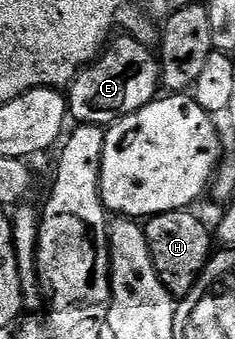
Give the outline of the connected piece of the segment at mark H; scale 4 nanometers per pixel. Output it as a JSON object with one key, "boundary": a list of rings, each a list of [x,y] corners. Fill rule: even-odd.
{"boundary":[[[190,210],[161,212],[159,216],[149,217],[144,224],[148,250],[151,251],[156,273],[159,274],[160,282],[164,282],[170,295],[175,298],[186,296],[194,289],[199,274],[206,269],[206,264],[216,248],[211,229],[209,232],[205,222],[192,213]]]}

